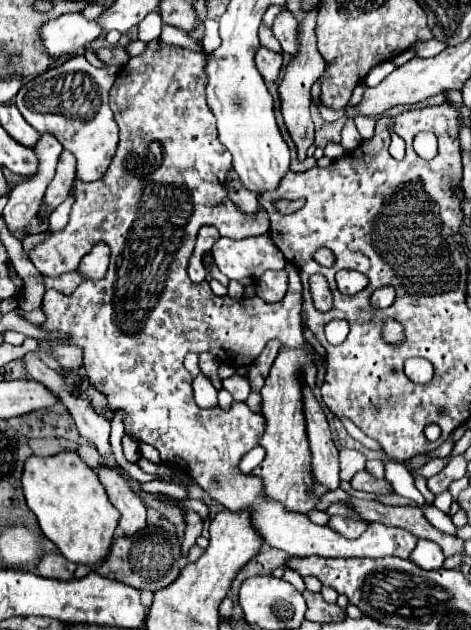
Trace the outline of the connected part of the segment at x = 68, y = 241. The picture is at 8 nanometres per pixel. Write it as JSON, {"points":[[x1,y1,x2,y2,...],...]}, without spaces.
{"points":[[159,38,147,43,146,49,131,59,131,63,125,65,125,71,121,71,121,81,115,81,115,89,109,91,109,105,111,105,111,111,115,115,115,121,119,125,119,131,121,131,121,141,119,141,119,147,117,147,117,153,105,173,103,179,95,181,95,183,79,183,77,185,77,193,75,193,75,203,71,207,71,213,69,213,69,223,57,231,57,233,51,233,47,239,43,239,41,243,37,243,31,253,29,253,29,259,31,263,43,273,43,275,49,275,49,277,57,277,61,273,67,273,67,271,77,271,79,269,79,263,81,259,91,251,93,245,97,243,103,243,105,237,107,237,107,245,111,245,111,273,107,273,107,277,103,279,85,279,79,289,73,293,73,295,61,295,57,291,47,291,45,297,43,297,43,311,47,313,47,321,43,323,43,327,49,327,53,331,65,331,69,333,71,337,67,341,57,341,57,343,63,343,63,345,79,345,85,353,85,371,87,371,87,379,89,383,105,395,107,399,107,409,111,413,117,413,117,411,125,411,125,417,123,417,123,423,125,423,125,433,135,437,137,441,143,441,143,443,149,443,153,445,159,455,161,455,161,461,163,463,169,463,171,467,175,469,181,469,185,471,199,487,203,487,217,503,221,503,223,507,231,509,231,511,239,511,241,507,253,507,253,525,257,527,257,531,261,531,261,535,265,535,265,543,271,545,271,547,277,547,277,549,283,549,285,553,289,553,291,557,309,557,309,555,317,555,317,557,371,557,371,559,379,559,379,557,387,557,387,555,395,555,395,557,401,557,401,559,409,559,411,551,415,549,417,545,417,537,405,529,399,529,399,527,389,527,389,525,383,525,383,523,369,523,367,531,357,537,357,539,345,539,341,537,337,531,333,531,331,527,321,527,321,525,315,525,313,521,309,521,307,515,301,515,301,513,293,513,289,515,289,511,285,511,285,507,281,507,279,503,273,503,273,499,261,499,261,481,259,479,253,479,251,475,243,475,239,473,239,461,241,457,257,447,257,435,261,435,263,427,265,427,265,419,261,419,261,413,253,413,245,403,233,403,233,407,229,411,223,411,219,407,215,409,199,409,195,399,193,399,193,389,191,389,191,373,183,367,183,357,187,353,201,353,201,351,209,351,213,355,219,355,219,359,233,367,243,367,243,365,251,365,259,353,263,351,263,347,271,341,271,339,279,339,283,343,283,347,287,349,307,349,313,357,315,363,321,361,319,353,309,347,305,343,305,337,303,337,303,327,299,325,301,321,301,279,299,279,299,273,297,269,289,263,289,267,285,267,289,271,289,289,287,289,287,295,279,301,279,303,263,303,263,301,257,301,257,297,247,297,245,301,235,301,231,297,217,297,209,283,203,281,201,285,195,285,191,283,189,275,187,275,187,263,189,263,189,257,193,253,193,247,195,247,195,239,197,239,197,231,203,227,203,225,217,225,219,234,222,237,229,237,232,239,242,239,245,237,251,237,251,235,265,235,269,231,269,221,267,221,267,215,263,209,257,211,255,217,249,217,245,213,241,213,227,197,227,189,225,189,225,177,229,175,231,171,231,153,227,151,227,147,219,141,217,137,217,121,215,121,215,115,213,111,209,109,207,101,205,101,205,87,207,87,207,73,205,73,205,65,207,65,207,59,203,53,193,53,189,49,183,49,183,47,175,47,175,45,167,45]]}

